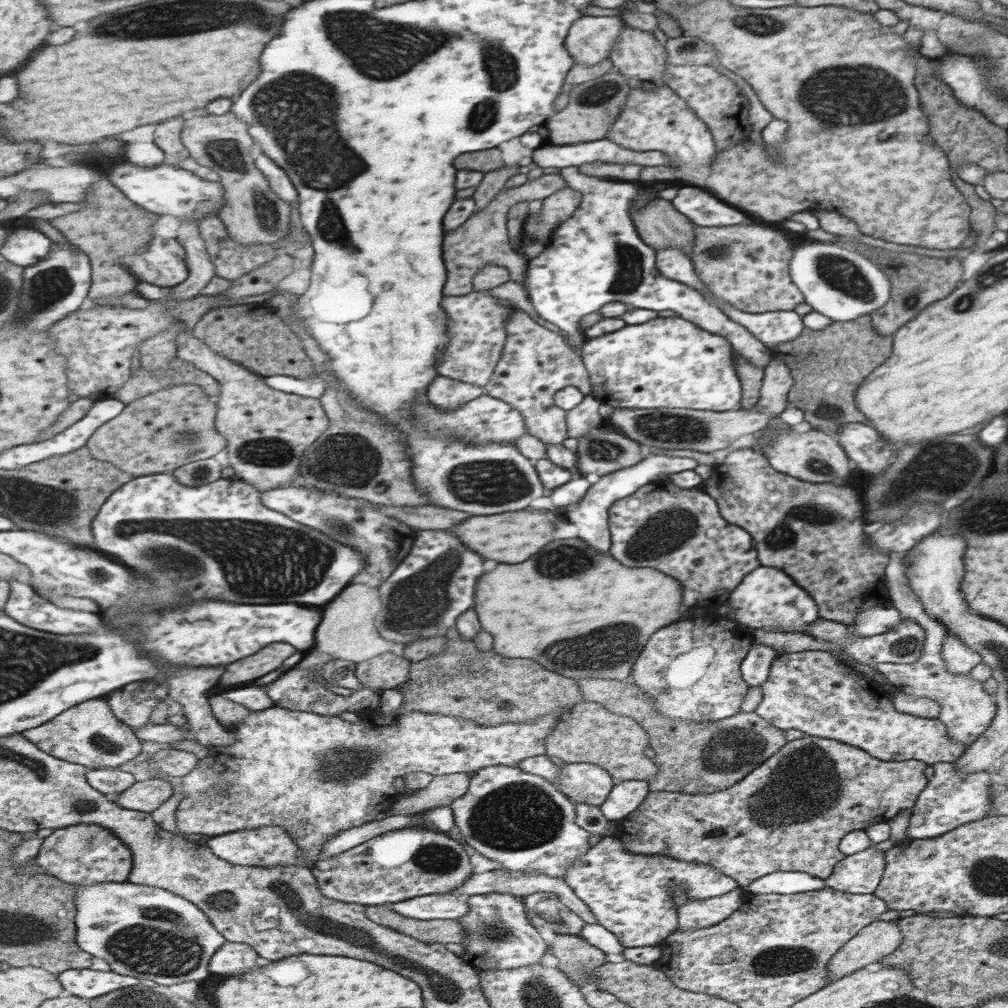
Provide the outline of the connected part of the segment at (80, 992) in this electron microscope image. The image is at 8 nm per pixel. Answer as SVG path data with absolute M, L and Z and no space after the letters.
M85 969L66 970L58 975L66 993L85 999L97 998L115 990L141 985L142 980L125 976L113 970Z

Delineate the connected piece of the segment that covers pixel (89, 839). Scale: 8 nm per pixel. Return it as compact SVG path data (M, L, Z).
M76 824L54 829L45 837L36 862L49 875L72 885L127 882L134 869L134 854L113 829L99 825Z

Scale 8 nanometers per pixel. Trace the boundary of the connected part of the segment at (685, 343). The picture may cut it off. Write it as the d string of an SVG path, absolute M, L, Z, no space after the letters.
M658 316L645 324L629 325L611 334L585 339L579 355L590 378L590 394L612 409L740 410L742 385L736 373L735 353L730 342L679 316Z

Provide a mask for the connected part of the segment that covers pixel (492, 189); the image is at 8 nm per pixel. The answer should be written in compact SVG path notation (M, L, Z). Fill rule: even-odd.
M519 164L515 166L507 166L507 168L501 168L501 170L493 170L491 172L484 172L483 180L481 184L477 186L471 198L475 200L477 208L475 213L478 213L481 209L484 209L497 195L499 195L504 189L506 189L507 181L516 174L519 174Z

